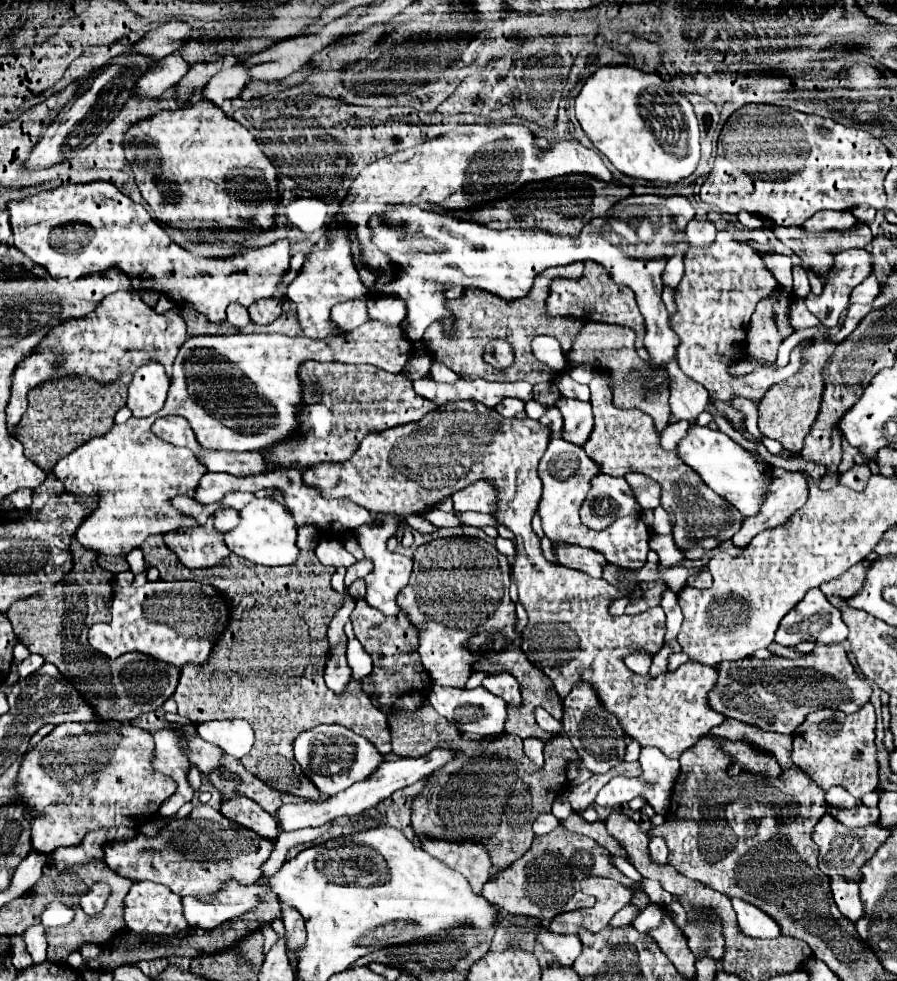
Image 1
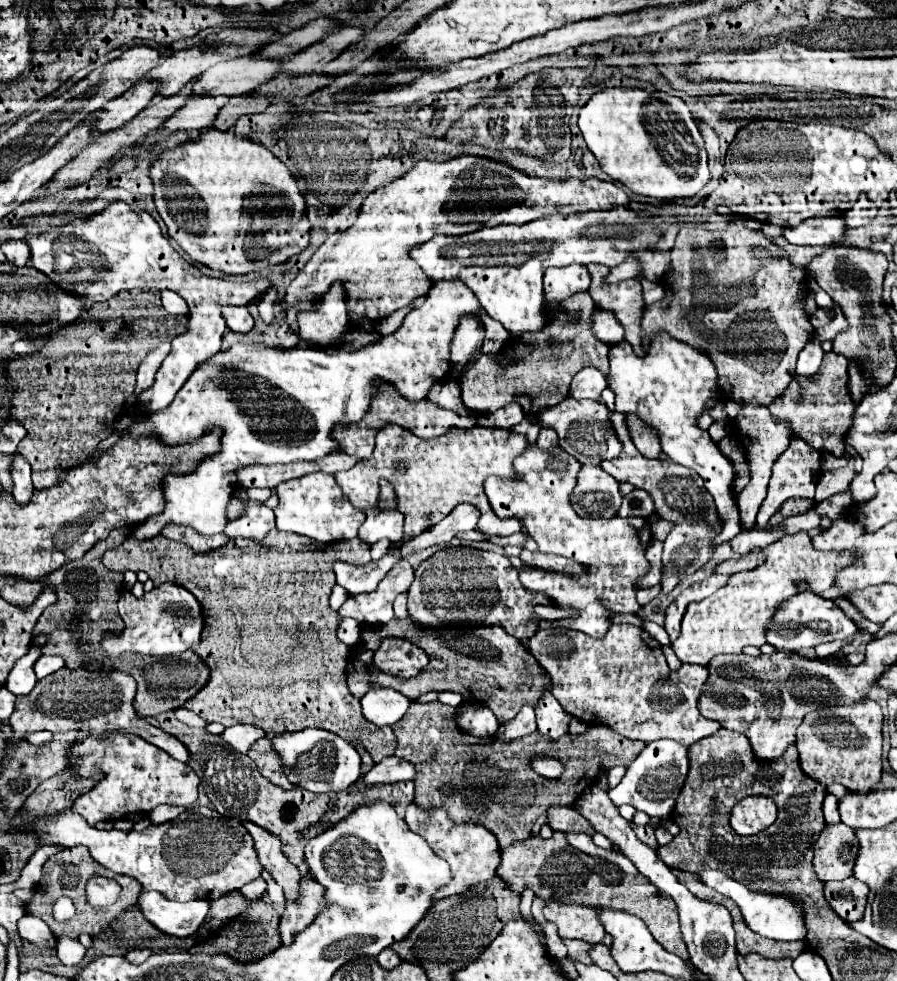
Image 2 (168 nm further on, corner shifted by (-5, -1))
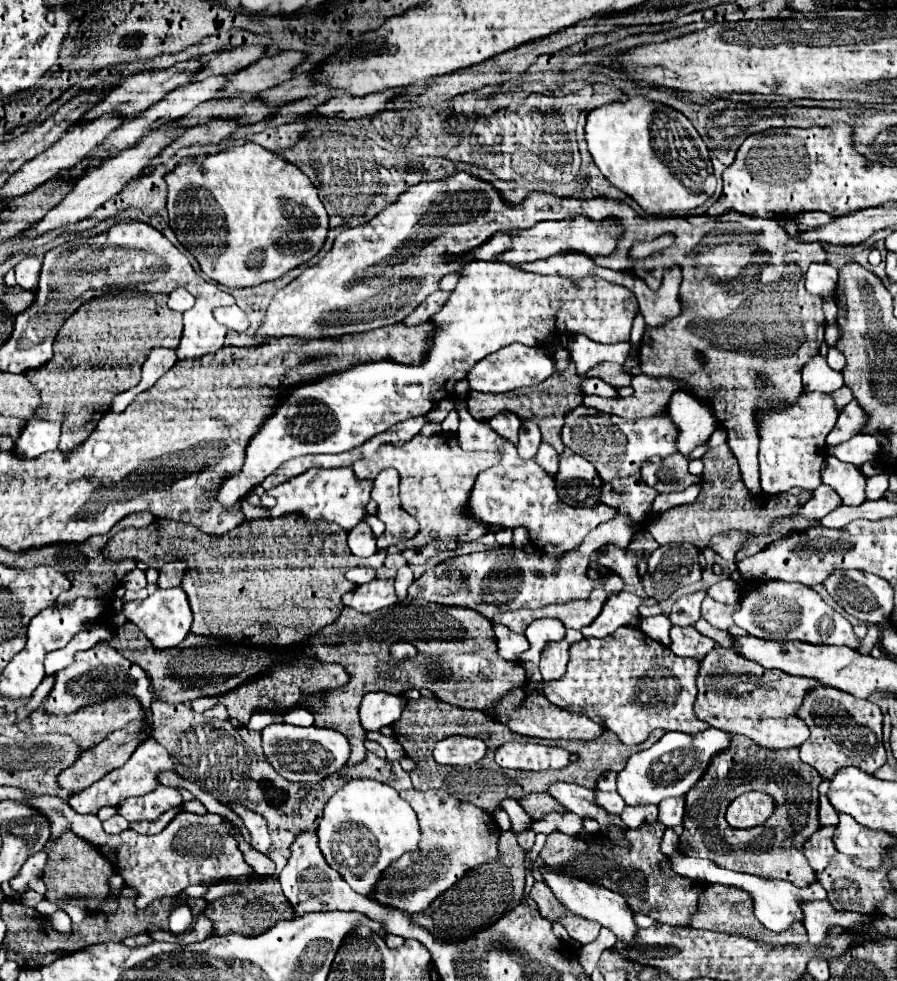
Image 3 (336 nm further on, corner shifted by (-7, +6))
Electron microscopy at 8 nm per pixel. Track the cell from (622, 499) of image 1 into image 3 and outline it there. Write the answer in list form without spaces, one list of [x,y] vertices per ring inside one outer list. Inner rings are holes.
[[[565,449],[557,473],[557,491],[561,501],[573,507],[595,507],[599,505],[601,489],[603,481],[595,467],[571,449]]]

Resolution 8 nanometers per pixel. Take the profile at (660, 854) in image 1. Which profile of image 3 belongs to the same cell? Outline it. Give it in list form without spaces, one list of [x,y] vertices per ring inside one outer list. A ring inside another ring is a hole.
[[[669,797],[669,799],[661,801],[657,821],[665,827],[675,827],[683,821],[683,813],[685,813],[685,799],[683,797]]]

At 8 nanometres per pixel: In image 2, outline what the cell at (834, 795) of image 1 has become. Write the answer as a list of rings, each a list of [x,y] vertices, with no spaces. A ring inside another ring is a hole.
[[[827,794],[825,802],[823,802],[823,814],[825,814],[825,822],[827,824],[839,824],[839,810],[837,810],[837,802],[839,798]]]

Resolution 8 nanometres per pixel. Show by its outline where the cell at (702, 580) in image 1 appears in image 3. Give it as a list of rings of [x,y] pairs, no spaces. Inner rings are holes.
[[[695,591],[691,595],[683,595],[679,597],[675,603],[673,603],[673,609],[671,609],[671,615],[669,615],[669,621],[673,625],[693,625],[701,615],[701,601],[705,599],[707,591]]]

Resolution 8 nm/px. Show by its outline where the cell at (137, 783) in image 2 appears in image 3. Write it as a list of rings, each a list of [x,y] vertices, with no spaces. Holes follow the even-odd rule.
[[[153,737],[145,739],[135,751],[133,755],[129,757],[129,761],[121,767],[121,769],[115,769],[111,773],[107,773],[103,779],[95,781],[93,785],[89,785],[87,789],[83,789],[83,793],[75,793],[71,799],[69,799],[69,805],[77,811],[77,813],[97,813],[99,807],[105,807],[105,805],[121,805],[127,797],[133,797],[133,795],[147,795],[149,791],[155,791],[161,783],[159,783],[159,775],[163,771],[173,771],[175,773],[175,765],[173,765],[173,759],[171,755],[165,751],[163,745],[159,745]]]

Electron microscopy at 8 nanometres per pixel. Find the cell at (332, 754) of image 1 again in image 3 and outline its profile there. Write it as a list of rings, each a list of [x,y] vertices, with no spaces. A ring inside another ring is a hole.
[[[275,723],[265,727],[261,735],[267,761],[277,769],[277,773],[293,783],[317,783],[327,775],[339,771],[351,755],[347,737],[329,727],[297,727],[289,723]]]

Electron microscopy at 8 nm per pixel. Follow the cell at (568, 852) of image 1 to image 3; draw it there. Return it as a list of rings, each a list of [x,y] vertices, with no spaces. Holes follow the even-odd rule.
[[[657,821],[631,829],[629,841],[633,841],[633,849],[619,849],[619,845],[613,845],[613,841],[603,835],[585,841],[581,837],[553,831],[541,851],[541,859],[551,869],[561,867],[561,873],[569,877],[593,881],[623,895],[635,913],[649,915],[655,921],[669,923],[673,927],[687,927],[691,923],[691,915],[697,913],[697,893],[701,891],[701,885],[673,873],[669,859],[659,851],[663,831],[665,827]]]

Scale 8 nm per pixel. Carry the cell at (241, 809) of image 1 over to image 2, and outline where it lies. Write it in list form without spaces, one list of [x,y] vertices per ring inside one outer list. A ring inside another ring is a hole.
[[[245,822],[245,828],[255,840],[255,850],[259,852],[259,862],[263,864],[263,868],[267,868],[273,874],[275,882],[283,886],[287,900],[297,900],[301,872],[283,856],[281,840],[251,822]]]

